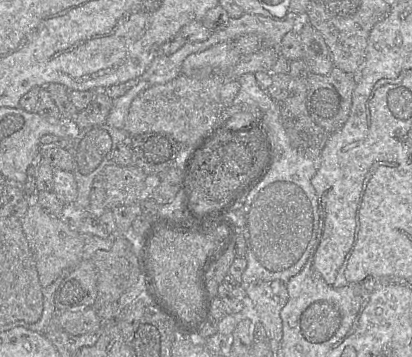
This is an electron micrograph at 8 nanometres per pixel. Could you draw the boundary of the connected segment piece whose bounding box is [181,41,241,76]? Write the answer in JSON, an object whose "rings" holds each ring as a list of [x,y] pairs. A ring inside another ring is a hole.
{"rings":[[[234,41],[217,43],[201,52],[192,53],[186,57],[181,67],[181,74],[192,75],[203,67],[212,67],[228,71],[241,58],[233,45]]]}

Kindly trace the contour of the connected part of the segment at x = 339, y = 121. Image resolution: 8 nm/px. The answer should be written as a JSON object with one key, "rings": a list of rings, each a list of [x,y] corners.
{"rings":[[[334,66],[326,75],[310,73],[307,80],[306,105],[310,117],[329,135],[338,131],[350,114],[356,75]]]}

